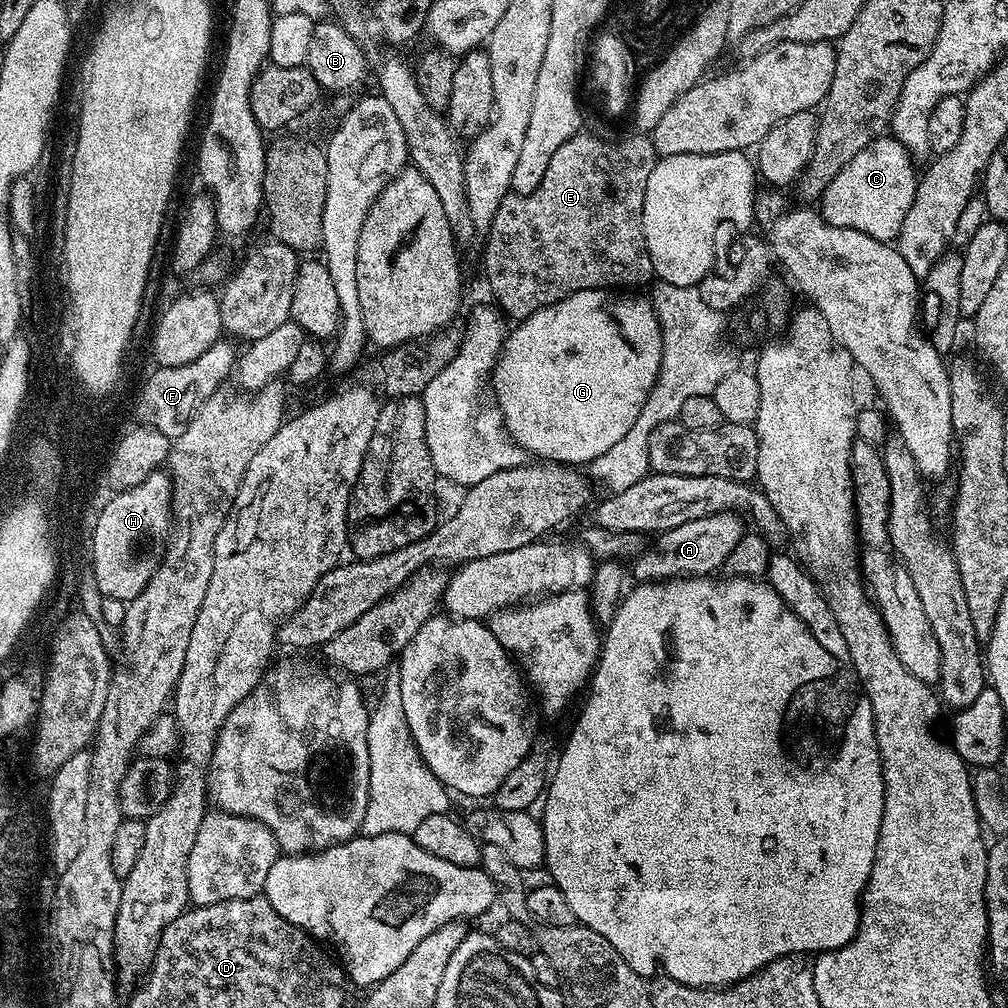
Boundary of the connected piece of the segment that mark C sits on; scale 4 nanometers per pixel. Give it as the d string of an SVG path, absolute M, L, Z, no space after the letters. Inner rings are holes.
M891 135L877 136L865 148L858 150L858 154L854 154L851 164L838 170L838 174L829 182L828 189L824 191L822 197L824 219L829 224L843 228L853 228L855 224L860 224L862 232L878 241L887 243L895 241L900 235L902 222L906 222L906 210L910 210L916 193L918 172L912 169L912 164L914 164L913 157L909 156L908 151Z

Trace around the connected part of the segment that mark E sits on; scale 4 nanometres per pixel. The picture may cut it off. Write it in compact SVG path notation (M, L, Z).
M577 134L570 137L562 146L558 146L554 158L550 158L550 166L546 166L546 174L542 182L538 182L538 190L534 190L525 196L520 192L512 192L506 198L502 198L502 204L494 214L484 240L484 272L488 275L488 288L492 291L491 299L495 301L505 317L519 322L525 320L530 314L558 302L575 292L582 290L594 290L603 288L605 290L632 290L635 284L647 285L653 279L652 263L644 237L642 226L642 210L646 198L646 182L650 182L650 170L654 170L658 159L651 139L644 134L636 136L624 136L621 140L603 140L600 136L584 136Z

